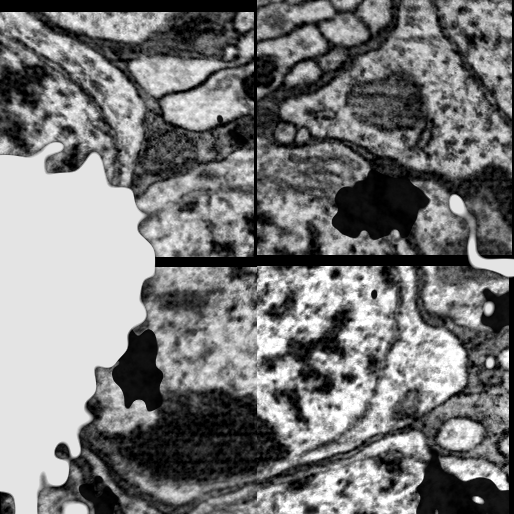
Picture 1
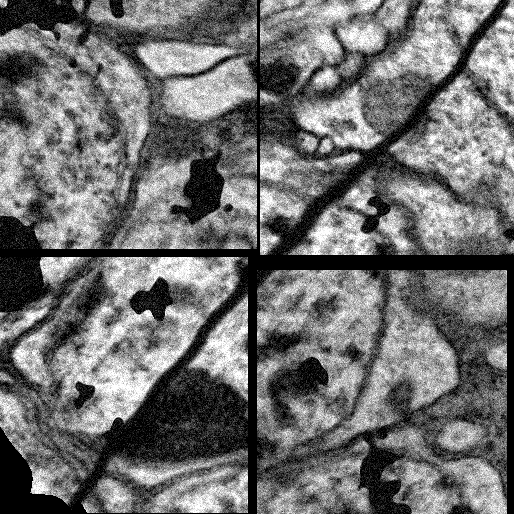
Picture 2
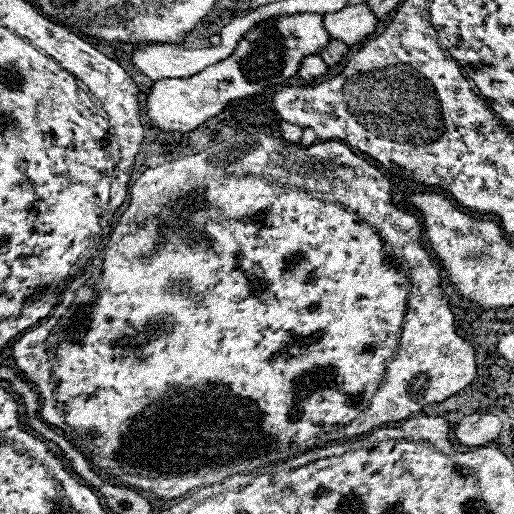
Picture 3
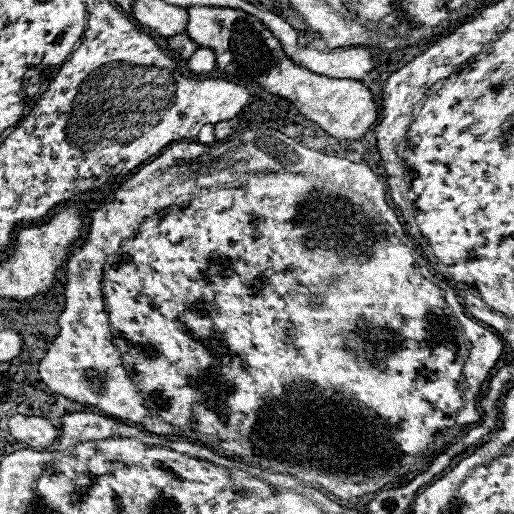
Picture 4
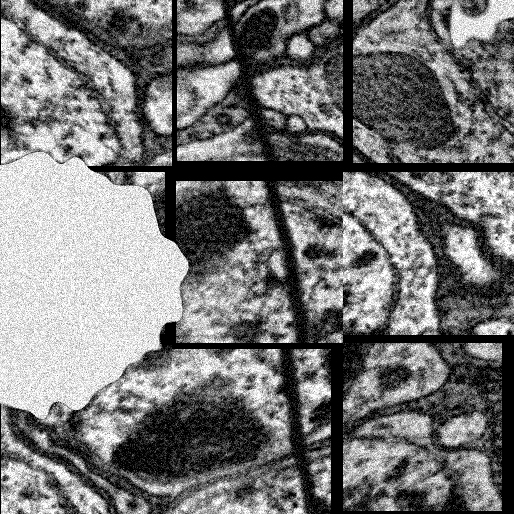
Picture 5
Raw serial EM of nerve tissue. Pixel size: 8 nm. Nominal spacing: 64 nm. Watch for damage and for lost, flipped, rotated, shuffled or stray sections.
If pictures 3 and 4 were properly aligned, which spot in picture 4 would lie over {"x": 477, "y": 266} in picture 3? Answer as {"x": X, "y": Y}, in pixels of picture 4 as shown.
{"x": 36, "y": 266}

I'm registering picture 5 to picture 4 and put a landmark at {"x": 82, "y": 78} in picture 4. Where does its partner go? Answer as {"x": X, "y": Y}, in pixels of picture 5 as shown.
{"x": 435, "y": 71}

